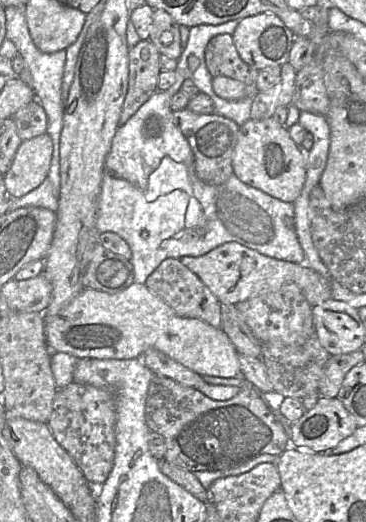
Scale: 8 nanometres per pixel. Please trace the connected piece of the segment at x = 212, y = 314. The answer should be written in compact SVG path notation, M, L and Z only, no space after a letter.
M167 258L147 277L147 288L163 300L178 316L197 318L221 328L221 303L199 277L185 267L179 259Z

